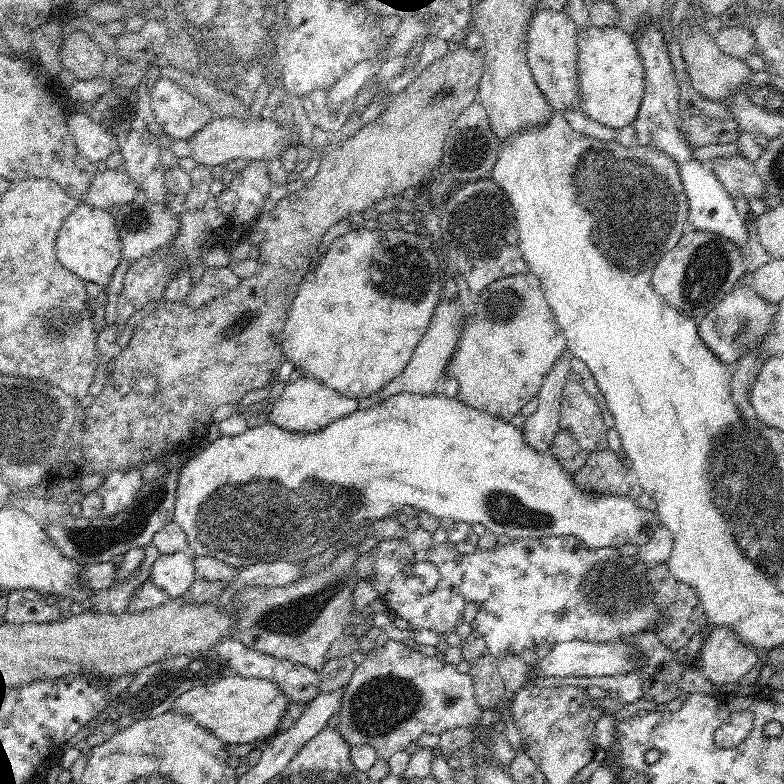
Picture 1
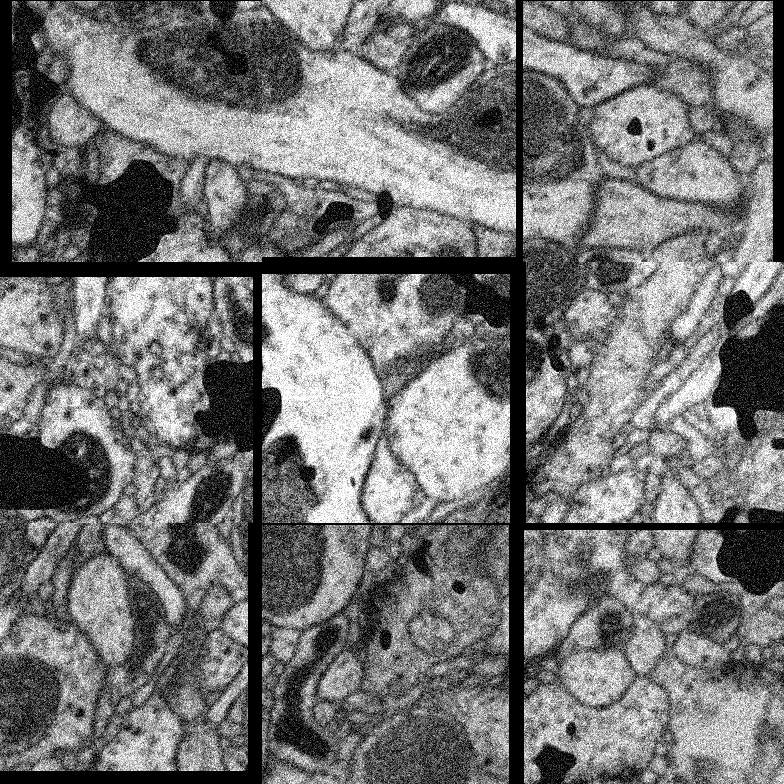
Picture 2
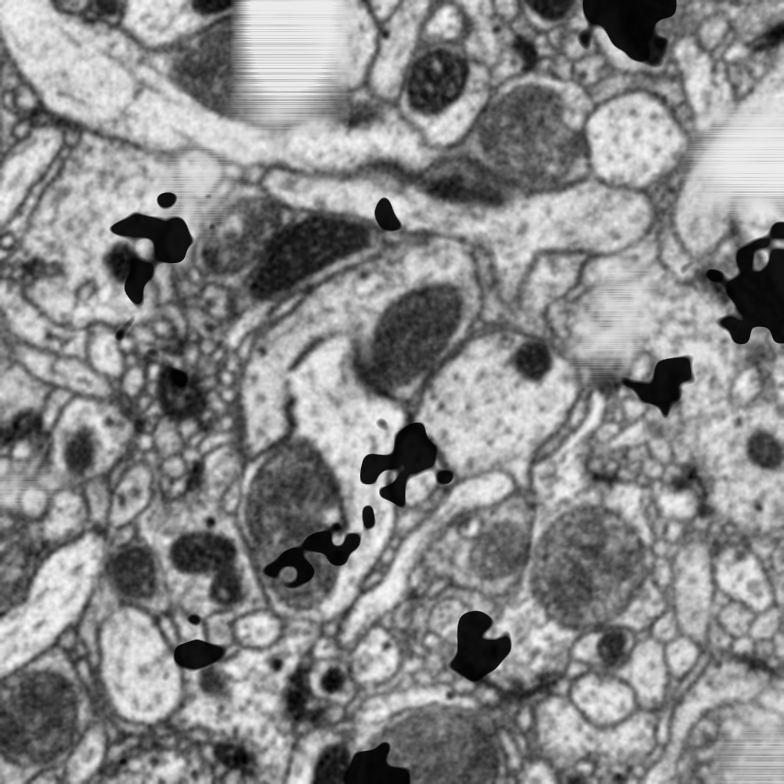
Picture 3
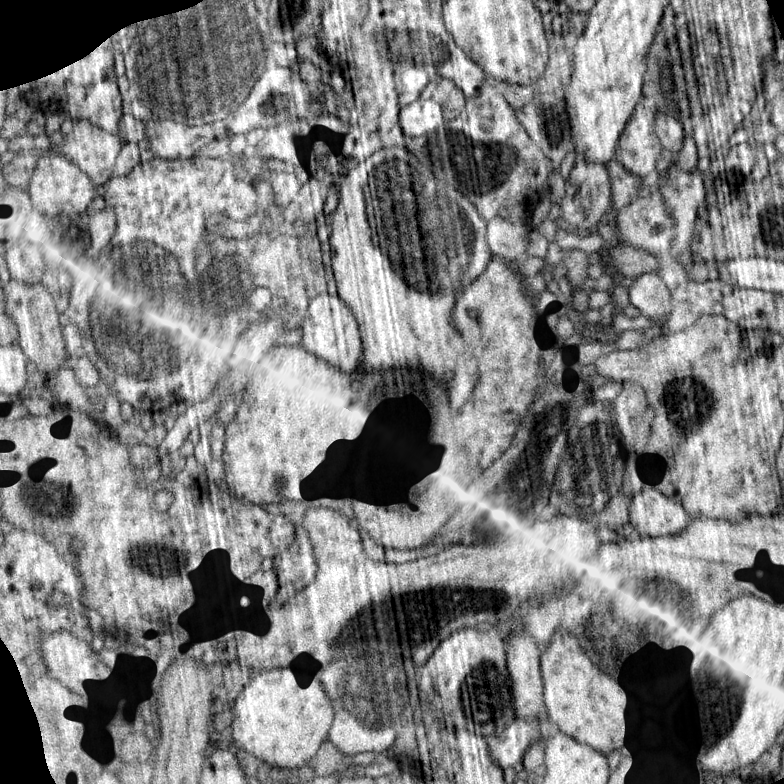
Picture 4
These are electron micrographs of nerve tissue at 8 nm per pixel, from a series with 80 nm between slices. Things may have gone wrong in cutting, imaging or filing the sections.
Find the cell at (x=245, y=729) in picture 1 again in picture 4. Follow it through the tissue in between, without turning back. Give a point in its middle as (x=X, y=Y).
(x=493, y=22)

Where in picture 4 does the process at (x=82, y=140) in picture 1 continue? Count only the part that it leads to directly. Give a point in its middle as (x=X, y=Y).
(x=24, y=264)

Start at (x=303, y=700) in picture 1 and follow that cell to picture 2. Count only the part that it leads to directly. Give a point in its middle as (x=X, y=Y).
(x=118, y=541)

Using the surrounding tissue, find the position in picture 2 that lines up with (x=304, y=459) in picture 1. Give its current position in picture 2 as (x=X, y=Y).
(x=330, y=504)

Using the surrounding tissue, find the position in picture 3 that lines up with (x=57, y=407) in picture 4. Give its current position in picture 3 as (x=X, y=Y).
(x=709, y=519)

